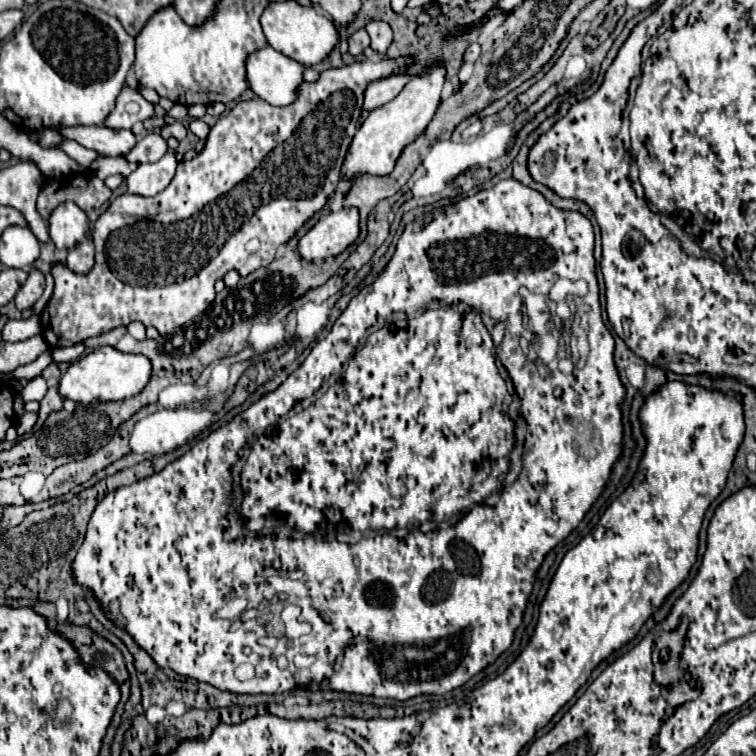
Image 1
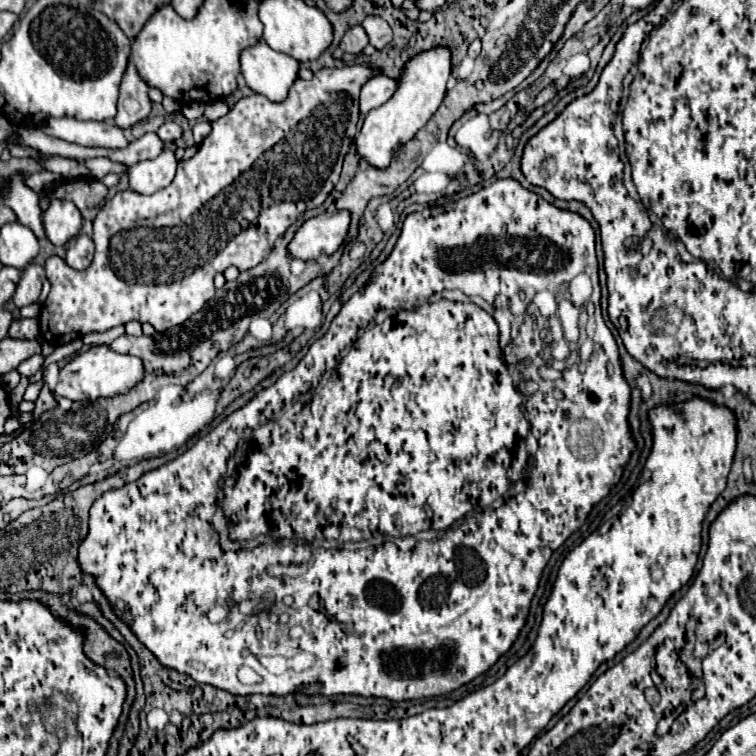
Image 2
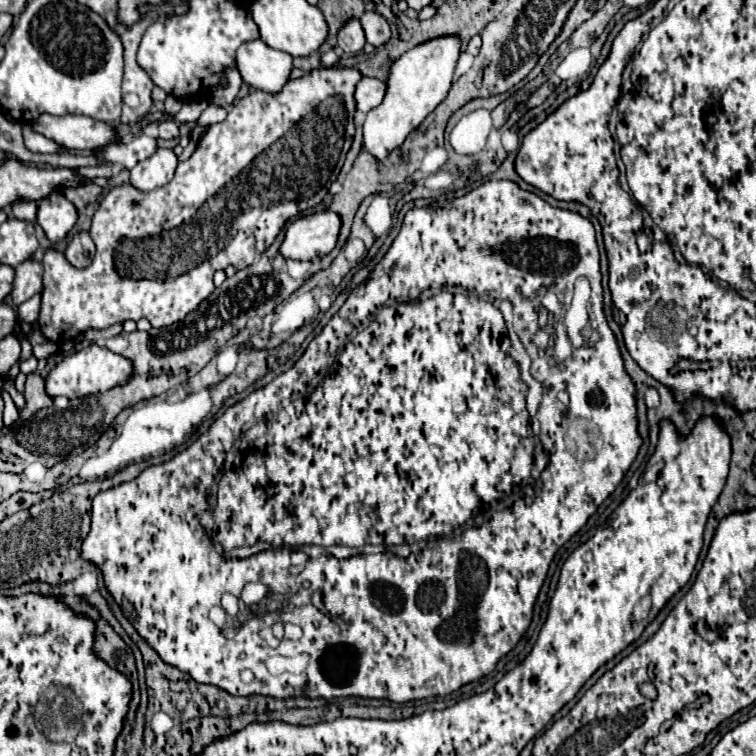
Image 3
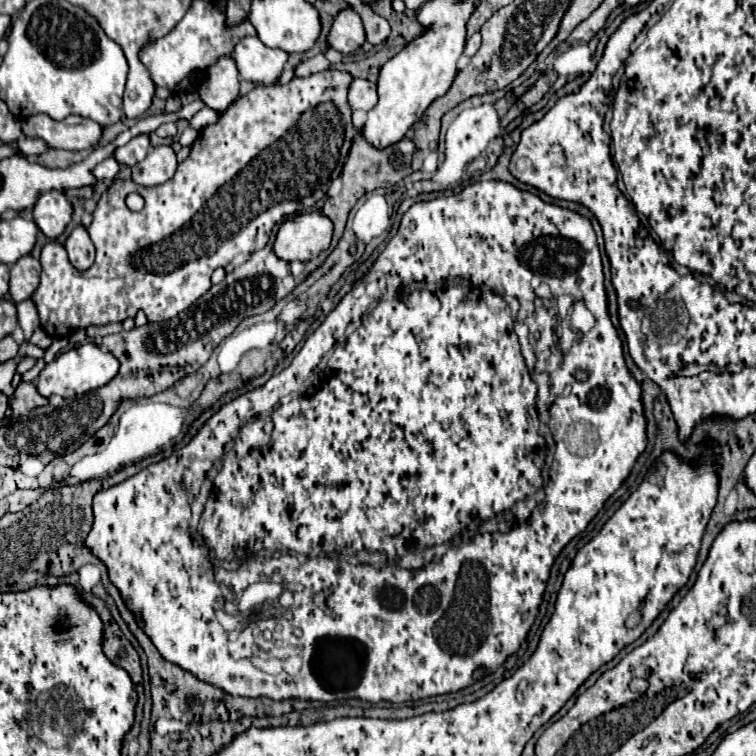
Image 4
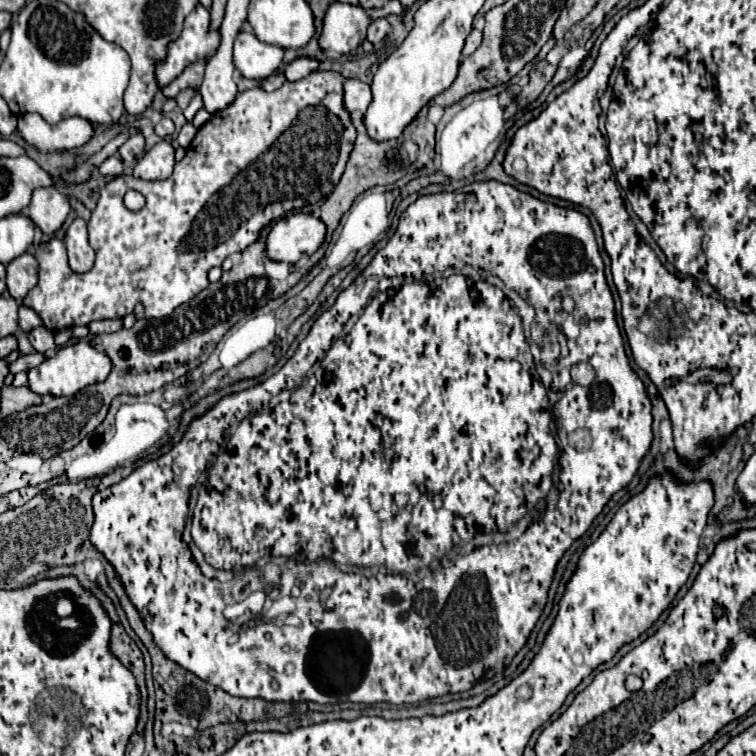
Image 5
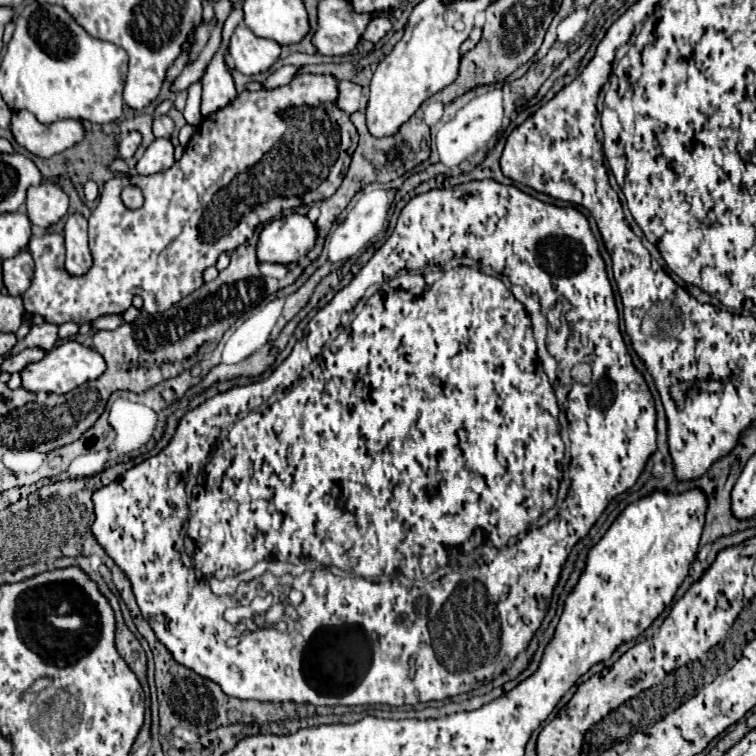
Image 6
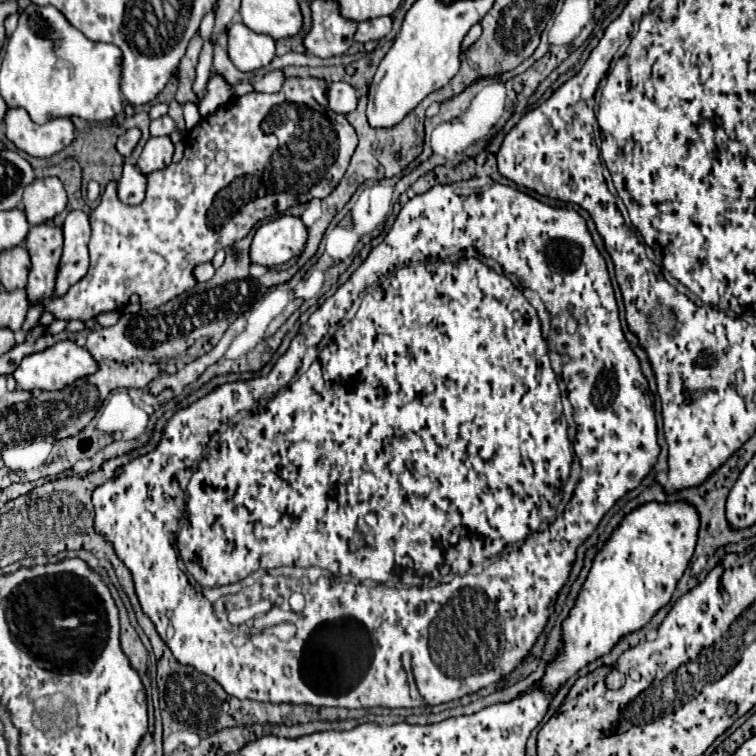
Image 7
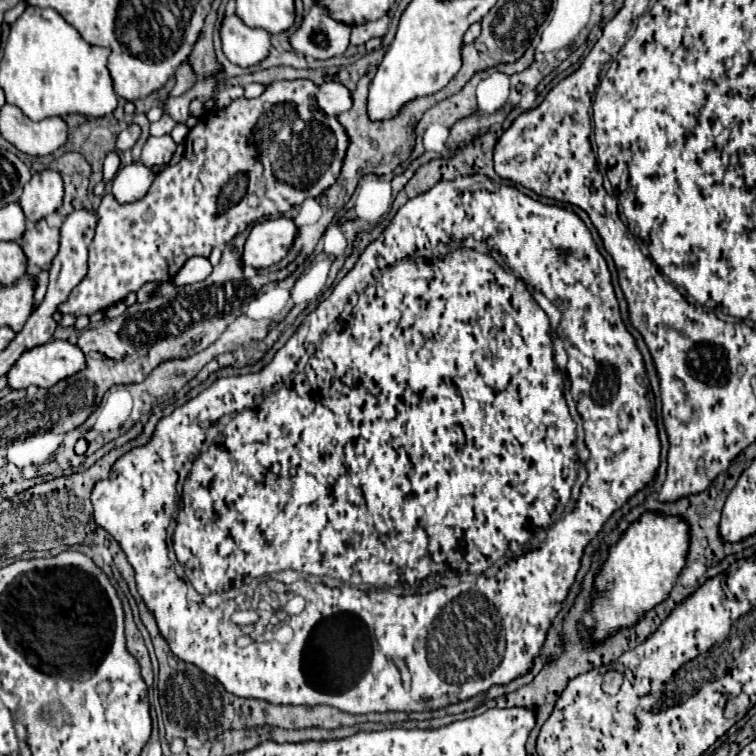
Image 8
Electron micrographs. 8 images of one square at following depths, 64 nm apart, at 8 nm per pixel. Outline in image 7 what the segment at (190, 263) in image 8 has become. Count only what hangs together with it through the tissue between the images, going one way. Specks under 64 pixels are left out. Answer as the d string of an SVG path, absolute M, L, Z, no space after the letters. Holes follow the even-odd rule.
M202 262L202 264L196 264L194 268L194 278L196 282L206 282L214 276L214 266L210 262Z

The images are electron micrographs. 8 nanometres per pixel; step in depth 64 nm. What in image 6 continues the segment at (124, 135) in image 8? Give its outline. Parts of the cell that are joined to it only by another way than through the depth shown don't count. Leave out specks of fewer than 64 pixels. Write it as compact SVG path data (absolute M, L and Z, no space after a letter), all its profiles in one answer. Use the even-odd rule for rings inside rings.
M128 132L126 136L122 136L120 138L120 144L118 144L118 152L120 152L120 158L124 158L124 160L128 160L128 158L132 158L134 156L134 152L136 152L136 148L140 146L140 142L142 142L142 136L140 136L140 132Z

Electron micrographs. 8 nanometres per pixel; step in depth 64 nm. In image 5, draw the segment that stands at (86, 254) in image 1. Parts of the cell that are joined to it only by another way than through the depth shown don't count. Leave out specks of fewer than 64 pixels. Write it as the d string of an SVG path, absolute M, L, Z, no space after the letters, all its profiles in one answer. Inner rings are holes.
M74 218L66 230L64 244L68 250L68 264L72 272L88 272L94 264L94 250L88 244L86 222L82 218Z

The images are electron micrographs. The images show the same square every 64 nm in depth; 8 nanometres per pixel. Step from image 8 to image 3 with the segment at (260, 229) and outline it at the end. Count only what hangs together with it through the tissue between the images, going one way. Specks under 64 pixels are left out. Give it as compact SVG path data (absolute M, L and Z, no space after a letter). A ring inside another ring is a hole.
M314 212L292 220L284 232L280 254L290 260L312 260L328 254L338 240L340 218L334 212Z

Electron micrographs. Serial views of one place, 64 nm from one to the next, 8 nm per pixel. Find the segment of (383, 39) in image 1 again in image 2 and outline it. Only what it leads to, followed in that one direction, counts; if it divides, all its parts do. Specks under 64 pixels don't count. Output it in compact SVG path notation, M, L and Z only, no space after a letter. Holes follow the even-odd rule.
M368 16L368 20L364 20L362 26L370 38L370 44L378 50L382 50L392 40L392 29L380 16Z

